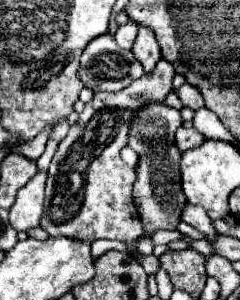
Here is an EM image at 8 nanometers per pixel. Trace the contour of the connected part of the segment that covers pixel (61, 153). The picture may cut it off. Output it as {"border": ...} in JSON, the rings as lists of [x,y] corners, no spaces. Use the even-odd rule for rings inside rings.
{"border":[[[160,59],[152,75],[144,75],[118,93],[94,93],[78,117],[76,127],[60,141],[50,163],[44,215],[40,227],[52,237],[70,237],[78,241],[116,239],[132,245],[142,235],[142,223],[132,199],[134,169],[120,159],[122,147],[128,143],[132,115],[150,101],[164,101],[172,91],[176,71],[172,63]]]}

